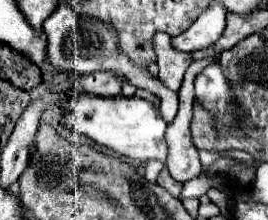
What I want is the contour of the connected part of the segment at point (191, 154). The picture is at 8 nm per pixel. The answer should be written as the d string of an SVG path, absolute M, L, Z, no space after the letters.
M205 57L201 61L193 61L185 73L183 85L179 89L179 113L175 121L167 127L167 145L169 145L169 157L167 157L167 169L171 177L179 183L185 183L189 179L195 179L201 173L201 163L197 149L191 141L191 115L193 115L193 79L197 73L201 73L209 63L217 61L217 57Z

